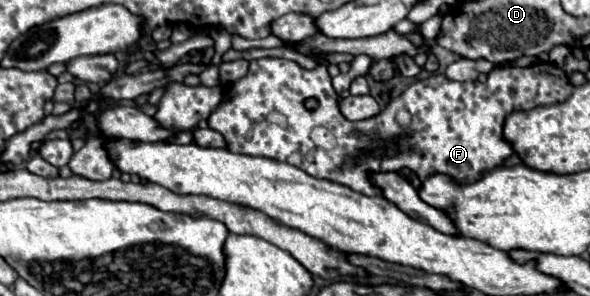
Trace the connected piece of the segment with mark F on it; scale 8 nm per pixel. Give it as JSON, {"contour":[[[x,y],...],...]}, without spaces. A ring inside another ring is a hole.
{"contour":[[[264,57],[264,59],[250,61],[248,75],[228,87],[228,101],[224,101],[210,115],[208,123],[214,131],[224,135],[224,139],[228,141],[228,149],[234,153],[284,161],[306,171],[312,177],[342,183],[362,195],[382,195],[380,187],[372,183],[374,173],[398,173],[402,169],[410,169],[418,175],[420,181],[436,173],[448,175],[464,185],[478,181],[484,173],[496,169],[504,159],[512,155],[512,151],[504,151],[506,145],[502,141],[502,123],[508,113],[566,101],[572,89],[574,87],[568,75],[552,63],[534,63],[524,69],[520,67],[492,69],[484,83],[482,81],[456,83],[456,81],[448,81],[440,73],[432,73],[428,79],[416,81],[400,97],[392,99],[390,105],[376,117],[364,121],[348,121],[338,109],[338,93],[332,87],[332,77],[324,63],[318,63],[314,69],[304,69],[296,61]],[[312,97],[318,101],[316,109],[308,109],[304,105],[304,101]],[[400,109],[406,109],[412,115],[408,127],[402,127],[396,121]],[[316,127],[324,127],[336,137],[334,149],[322,149],[312,141],[310,135]]]}

